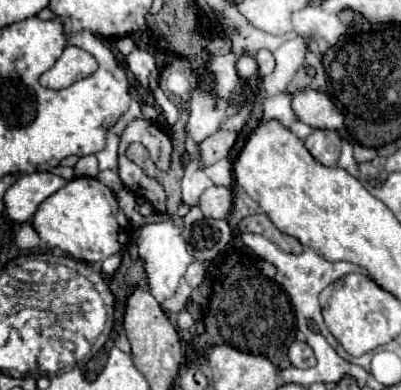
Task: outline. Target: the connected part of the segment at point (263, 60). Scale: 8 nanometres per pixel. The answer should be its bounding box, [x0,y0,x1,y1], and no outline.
[255,49,275,77]

